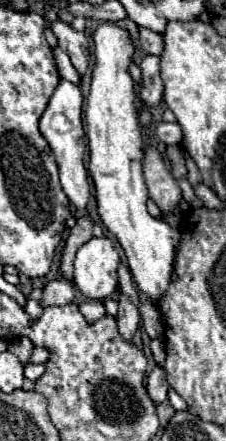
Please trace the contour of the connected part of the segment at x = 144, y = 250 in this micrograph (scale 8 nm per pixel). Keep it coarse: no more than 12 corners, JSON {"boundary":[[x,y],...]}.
{"boundary":[[93,32],[85,108],[99,216],[137,286],[167,288],[179,230],[147,212],[131,32]]}

